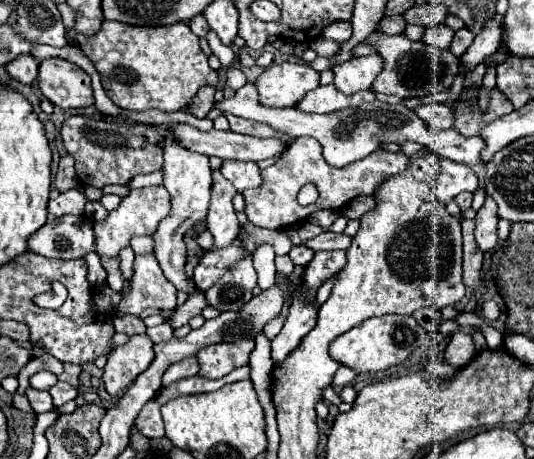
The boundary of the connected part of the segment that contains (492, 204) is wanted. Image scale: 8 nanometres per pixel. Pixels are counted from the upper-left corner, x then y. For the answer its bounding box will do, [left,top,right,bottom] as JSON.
[476,197,498,251]

